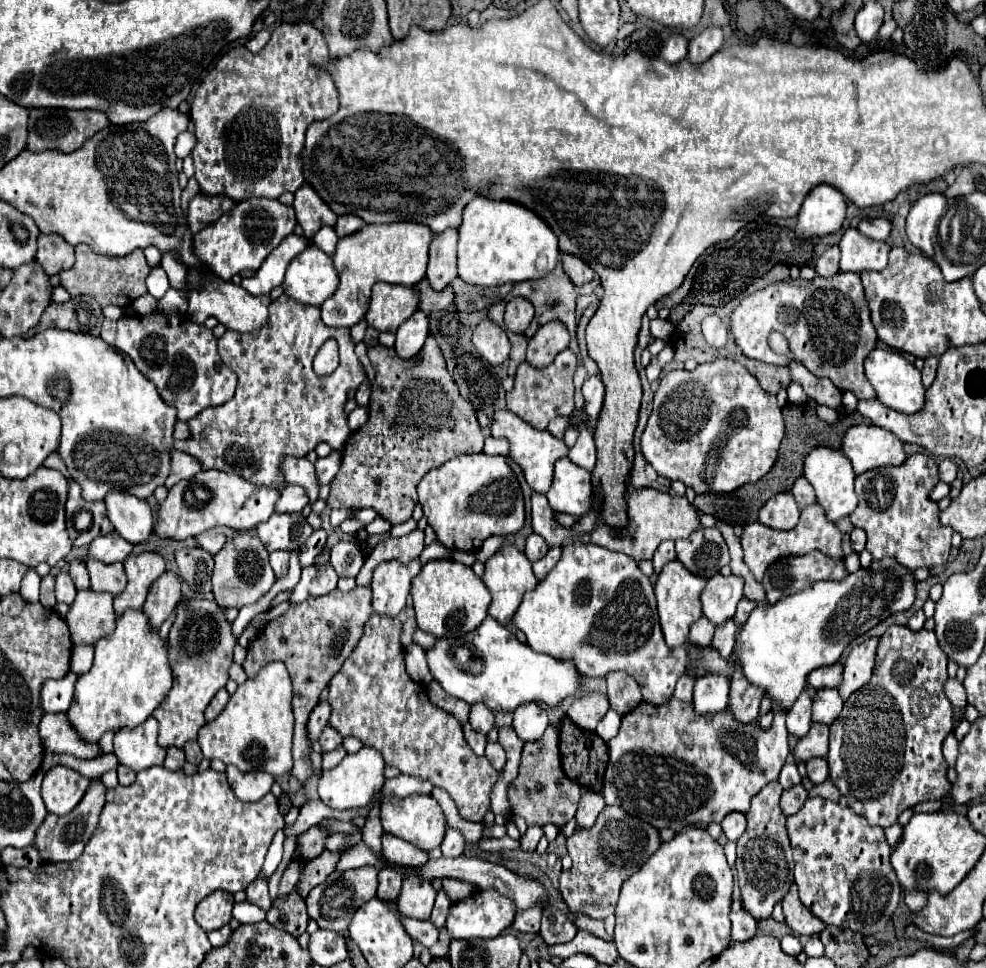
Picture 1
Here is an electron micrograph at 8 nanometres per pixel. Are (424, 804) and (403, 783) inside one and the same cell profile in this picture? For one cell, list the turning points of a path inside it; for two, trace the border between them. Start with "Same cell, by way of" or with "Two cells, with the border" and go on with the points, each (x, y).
Two cells, with the border (381, 807), (384, 796), (390, 796), (390, 794), (399, 798), (406, 798), (410, 794), (432, 793)

